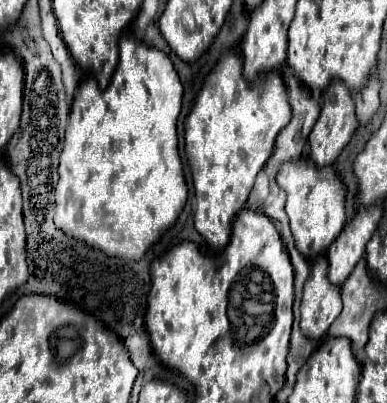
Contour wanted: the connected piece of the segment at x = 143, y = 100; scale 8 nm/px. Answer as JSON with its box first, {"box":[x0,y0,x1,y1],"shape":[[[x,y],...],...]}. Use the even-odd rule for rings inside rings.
{"box":[55,40,187,260],"shape":[[[121,40],[119,42],[119,62],[115,72],[111,74],[111,82],[107,84],[107,90],[99,88],[95,78],[85,78],[79,84],[79,92],[75,94],[75,100],[71,104],[71,114],[69,114],[69,124],[65,132],[65,144],[63,152],[59,156],[59,182],[55,188],[55,226],[67,232],[69,236],[83,240],[85,244],[103,250],[107,256],[129,256],[133,260],[141,260],[147,248],[177,220],[179,212],[185,206],[187,200],[187,186],[185,186],[185,176],[183,176],[183,166],[181,158],[177,152],[177,116],[181,112],[181,96],[183,96],[183,86],[179,82],[179,76],[161,50],[149,48],[143,42],[133,42],[133,40]]]}

